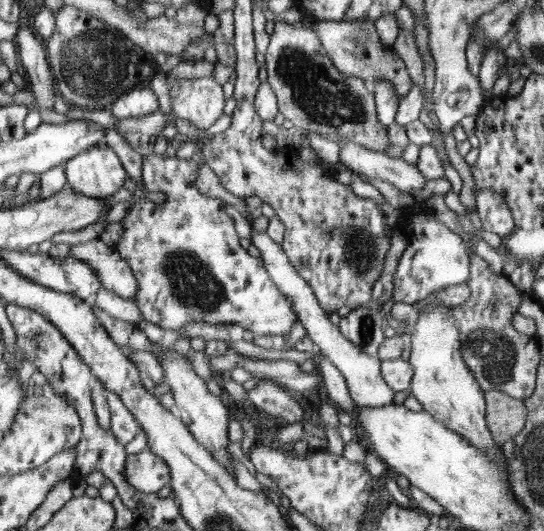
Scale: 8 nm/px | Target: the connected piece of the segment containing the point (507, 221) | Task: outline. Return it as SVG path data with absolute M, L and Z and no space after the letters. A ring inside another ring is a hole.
M491 190L477 191L477 213L483 230L498 234L500 237L509 236L515 230L513 214L501 194Z

